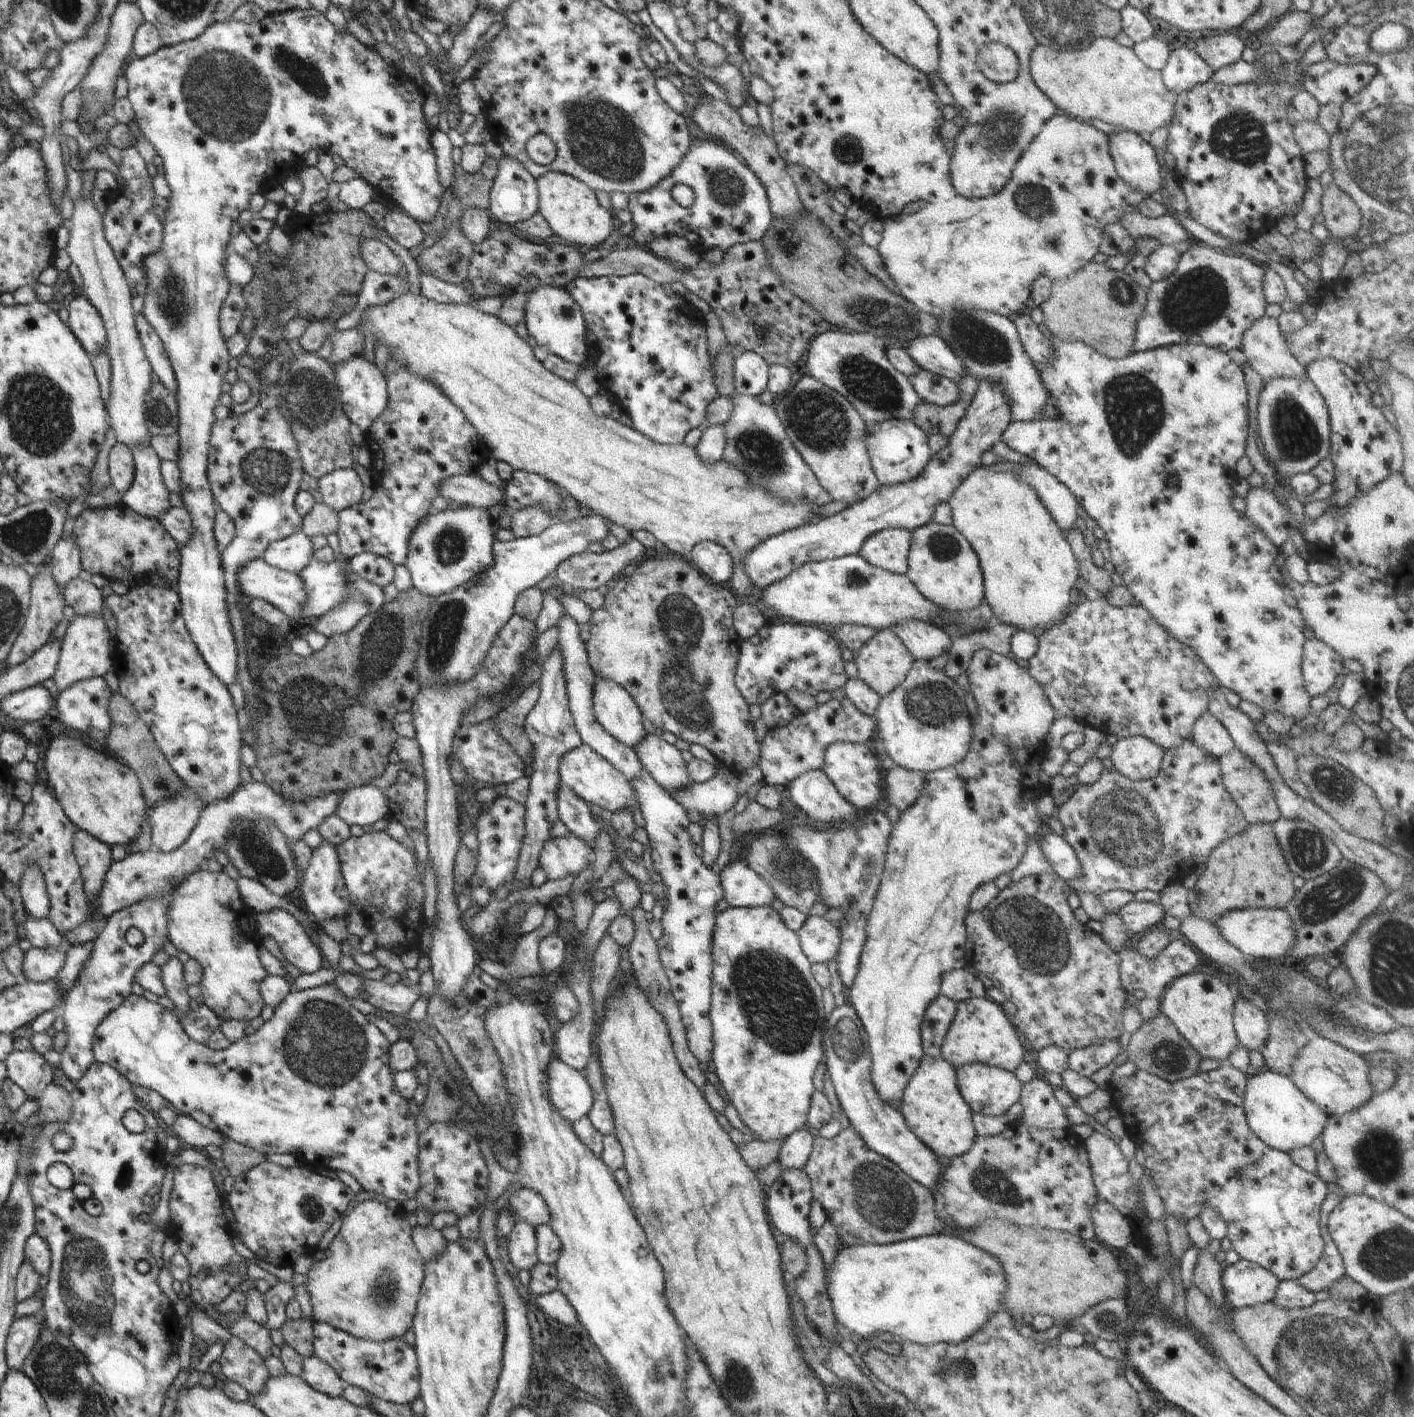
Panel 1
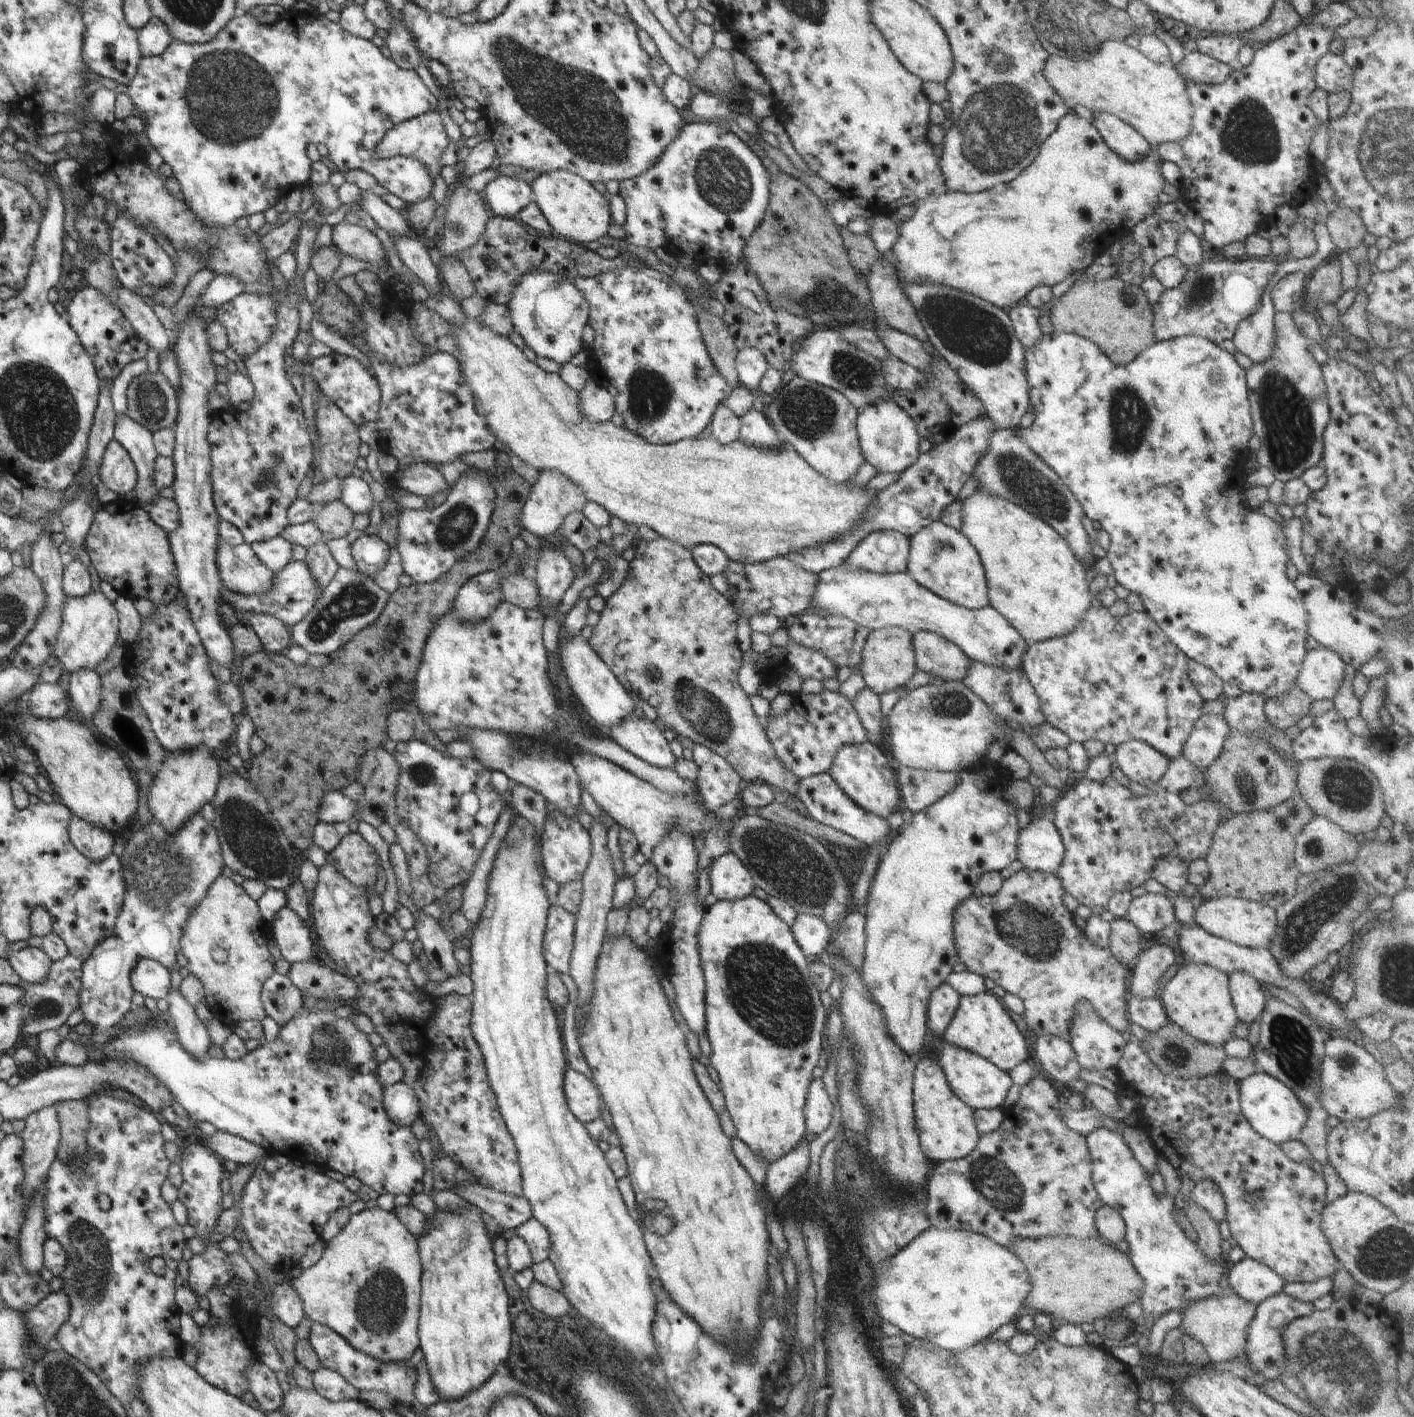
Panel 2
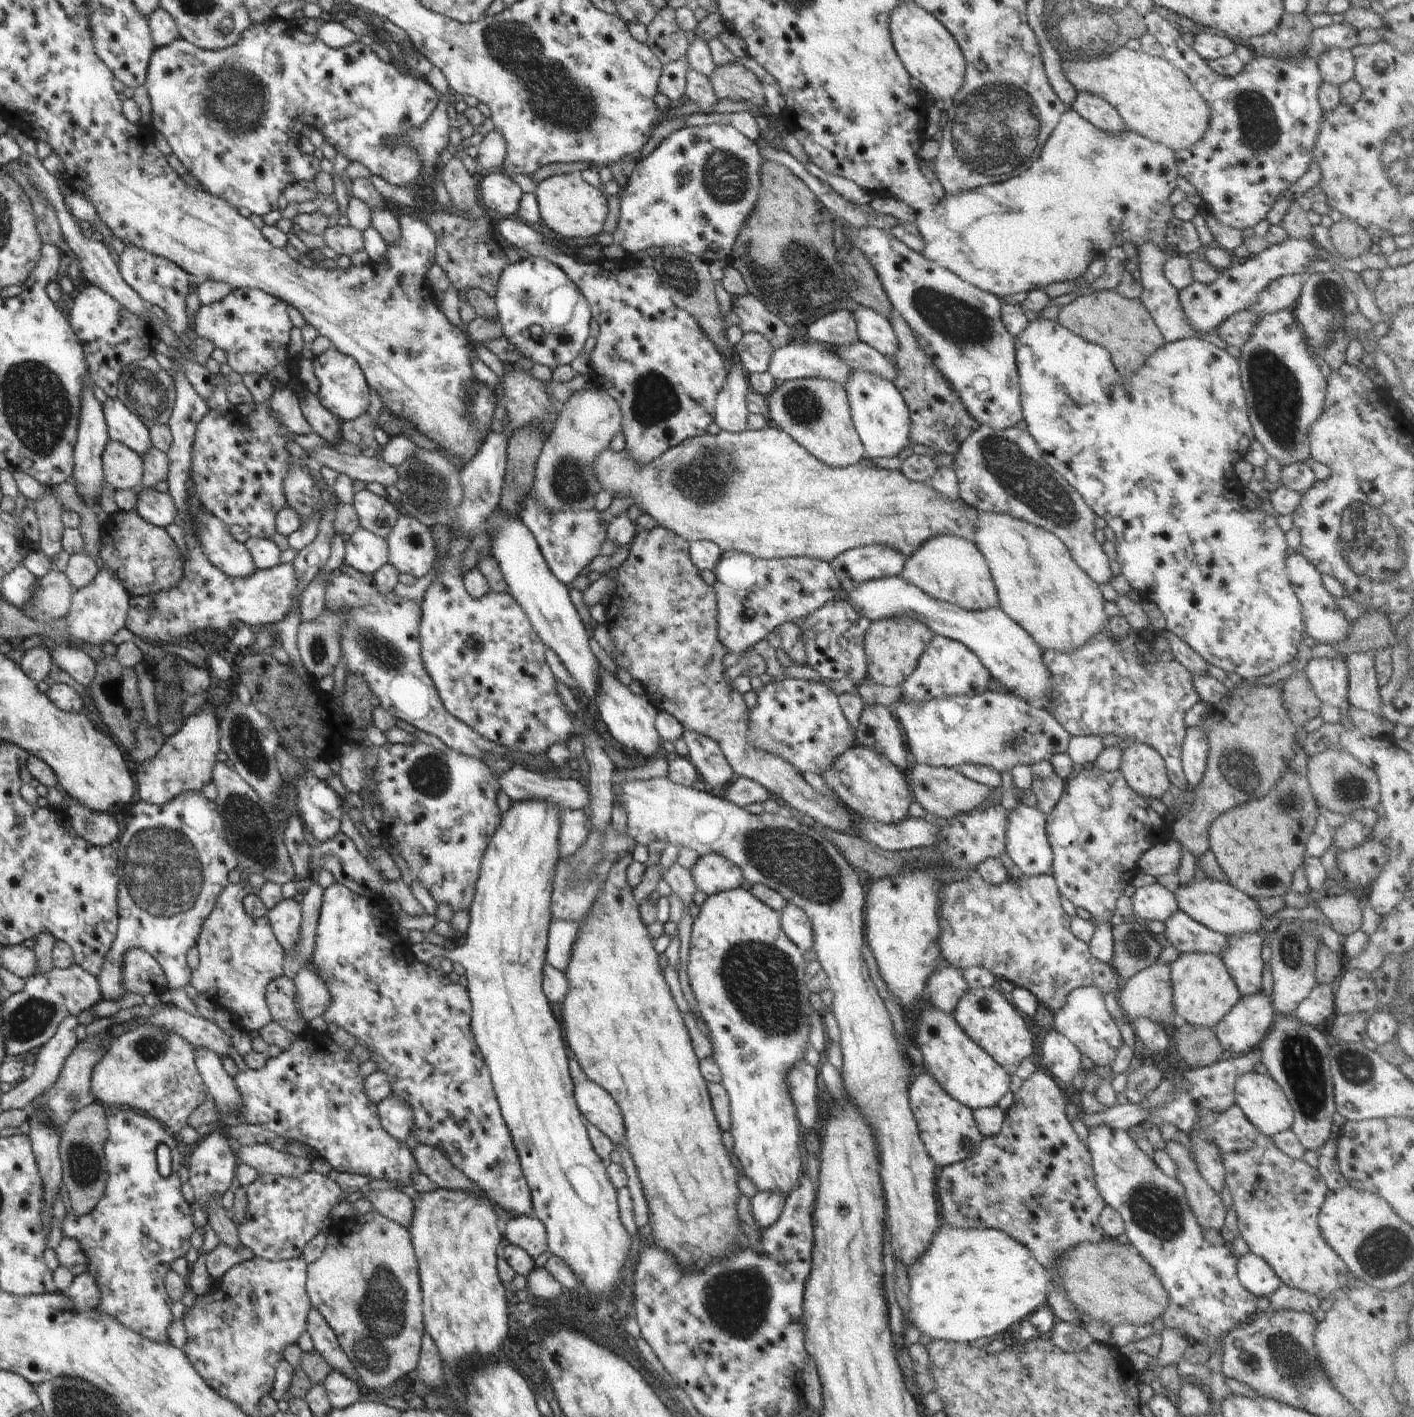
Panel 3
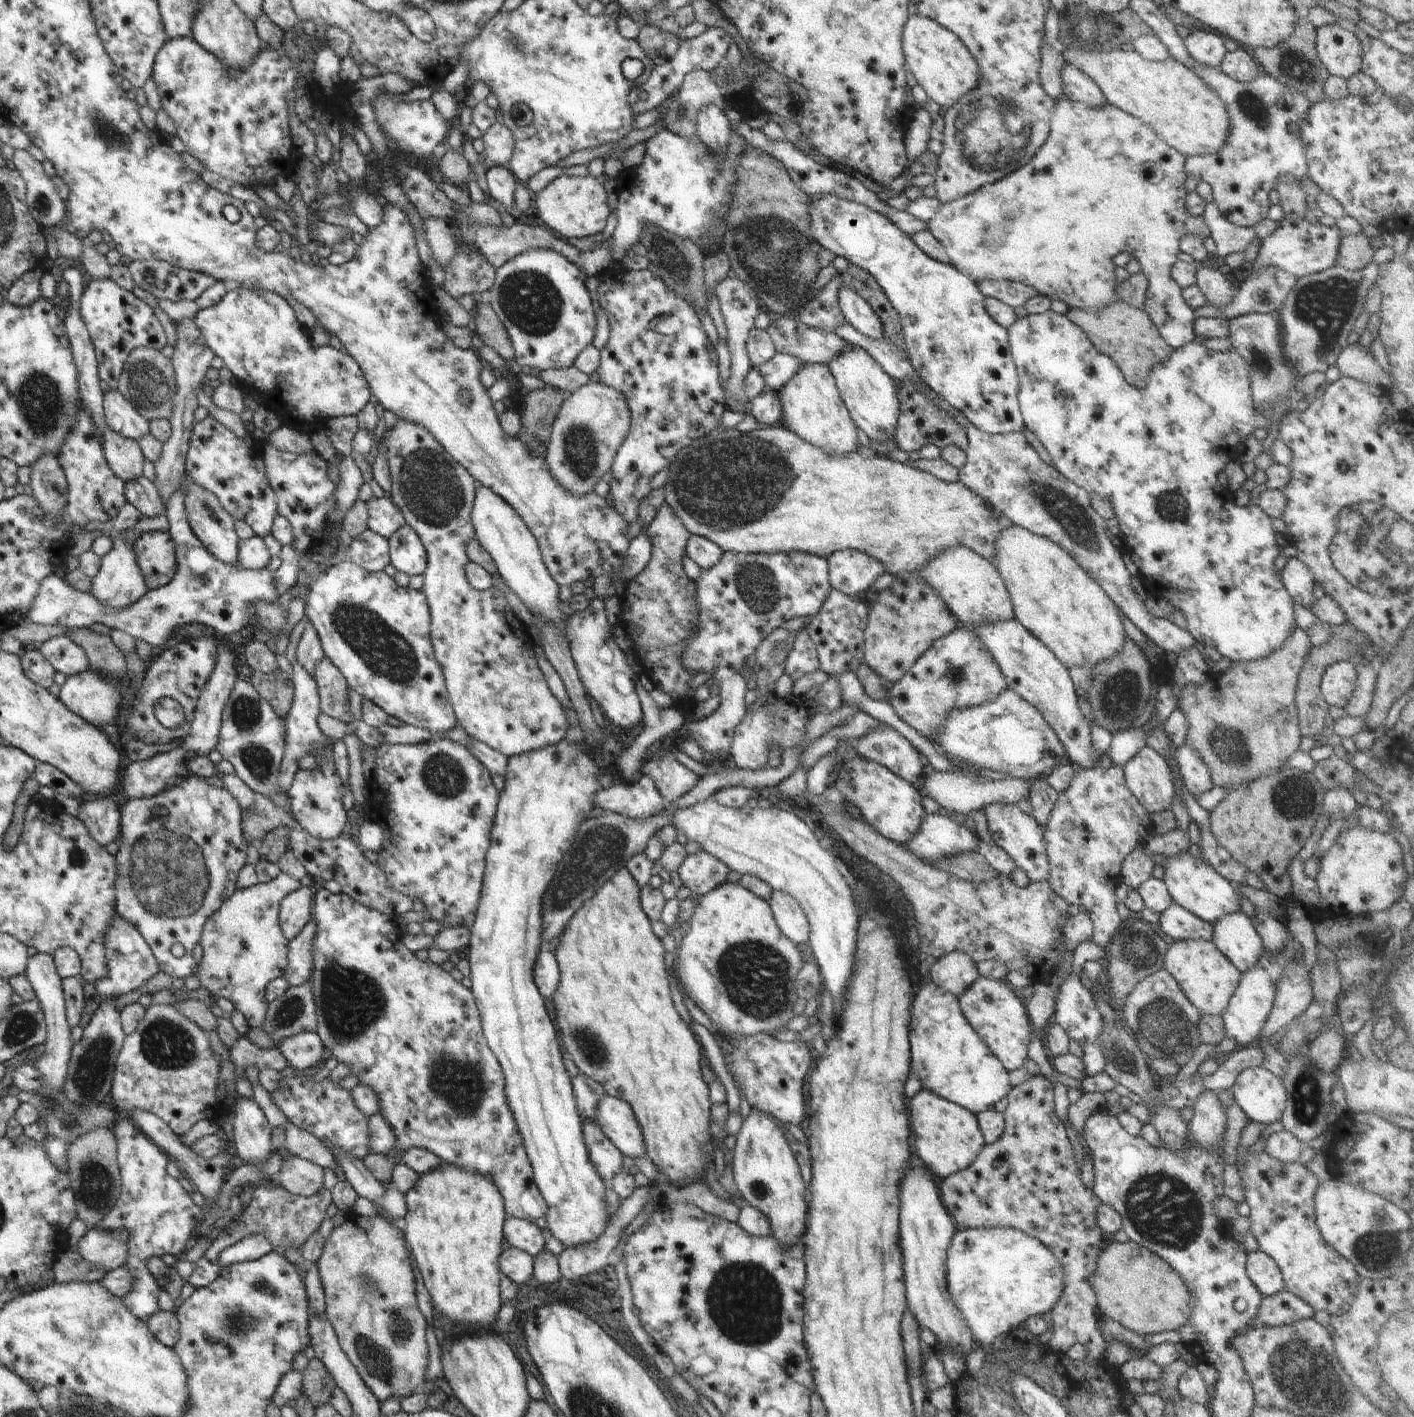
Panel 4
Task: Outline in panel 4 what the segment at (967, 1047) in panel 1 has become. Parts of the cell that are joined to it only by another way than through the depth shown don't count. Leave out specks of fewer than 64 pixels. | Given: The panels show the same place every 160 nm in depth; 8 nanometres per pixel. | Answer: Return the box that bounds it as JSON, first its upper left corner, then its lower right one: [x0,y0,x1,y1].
[957,977,1033,1072]

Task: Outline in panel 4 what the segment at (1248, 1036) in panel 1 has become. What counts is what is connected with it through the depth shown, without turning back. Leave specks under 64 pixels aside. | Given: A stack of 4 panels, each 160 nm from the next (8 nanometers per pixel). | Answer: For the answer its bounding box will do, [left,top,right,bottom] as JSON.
[1213,911,1264,972]

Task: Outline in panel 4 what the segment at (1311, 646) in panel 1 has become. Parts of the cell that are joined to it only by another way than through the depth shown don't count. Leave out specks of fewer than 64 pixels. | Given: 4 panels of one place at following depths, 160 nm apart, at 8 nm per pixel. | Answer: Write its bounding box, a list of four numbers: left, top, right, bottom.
[1321,660,1357,708]

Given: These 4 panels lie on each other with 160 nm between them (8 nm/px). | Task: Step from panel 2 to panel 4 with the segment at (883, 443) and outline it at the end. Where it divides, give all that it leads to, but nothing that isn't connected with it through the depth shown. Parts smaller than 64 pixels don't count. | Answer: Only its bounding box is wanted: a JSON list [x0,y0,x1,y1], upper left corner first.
[826,345,901,443]

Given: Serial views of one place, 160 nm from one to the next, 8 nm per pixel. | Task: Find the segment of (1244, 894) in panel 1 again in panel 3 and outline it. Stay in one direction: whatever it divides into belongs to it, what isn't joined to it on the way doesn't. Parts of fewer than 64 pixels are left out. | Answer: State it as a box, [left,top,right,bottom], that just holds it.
[1210,750,1318,900]

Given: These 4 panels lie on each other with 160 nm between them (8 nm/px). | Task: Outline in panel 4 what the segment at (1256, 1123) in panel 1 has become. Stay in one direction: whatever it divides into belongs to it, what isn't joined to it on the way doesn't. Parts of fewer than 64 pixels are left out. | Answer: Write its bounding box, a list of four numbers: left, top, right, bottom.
[1230,1067,1287,1124]

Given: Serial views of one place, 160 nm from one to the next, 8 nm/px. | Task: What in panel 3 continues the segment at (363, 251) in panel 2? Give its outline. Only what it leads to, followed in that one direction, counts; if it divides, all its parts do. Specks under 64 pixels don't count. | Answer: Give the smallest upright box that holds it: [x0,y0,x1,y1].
[324,223,366,257]

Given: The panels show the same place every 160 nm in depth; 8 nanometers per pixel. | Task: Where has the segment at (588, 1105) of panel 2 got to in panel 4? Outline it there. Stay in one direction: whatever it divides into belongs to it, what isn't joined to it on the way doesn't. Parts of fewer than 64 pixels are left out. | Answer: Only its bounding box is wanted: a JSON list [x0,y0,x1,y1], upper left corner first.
[597,1094,646,1156]

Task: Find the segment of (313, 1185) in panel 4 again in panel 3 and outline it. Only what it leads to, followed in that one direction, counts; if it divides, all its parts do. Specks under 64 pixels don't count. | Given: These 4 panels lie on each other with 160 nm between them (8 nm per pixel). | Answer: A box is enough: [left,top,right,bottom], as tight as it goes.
[237,1144,312,1176]

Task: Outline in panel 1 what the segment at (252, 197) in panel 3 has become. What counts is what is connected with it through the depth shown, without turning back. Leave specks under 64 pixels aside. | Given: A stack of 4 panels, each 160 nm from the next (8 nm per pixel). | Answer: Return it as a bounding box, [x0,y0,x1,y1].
[126,9,447,688]

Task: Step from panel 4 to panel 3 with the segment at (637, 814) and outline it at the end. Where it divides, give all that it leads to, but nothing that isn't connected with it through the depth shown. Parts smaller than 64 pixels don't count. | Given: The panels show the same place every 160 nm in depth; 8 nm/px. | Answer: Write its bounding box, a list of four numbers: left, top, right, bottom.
[497,766,590,810]

